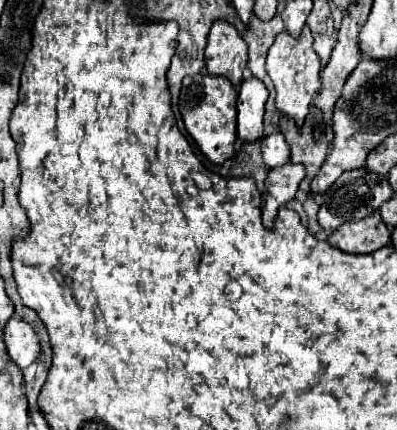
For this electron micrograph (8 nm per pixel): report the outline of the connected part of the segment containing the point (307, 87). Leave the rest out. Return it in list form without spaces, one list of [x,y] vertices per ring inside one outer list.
[[[304,27],[302,35],[298,39],[294,39],[288,31],[282,31],[268,51],[266,71],[276,89],[276,109],[282,115],[294,119],[296,125],[302,125],[306,121],[310,103],[320,89],[320,77],[318,77],[320,67],[322,67],[322,63],[312,47],[312,35],[310,35],[308,27]]]

